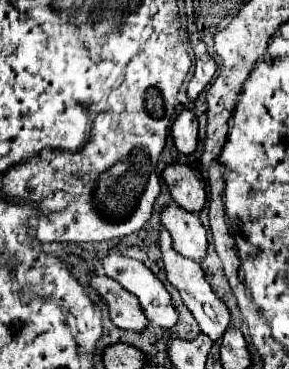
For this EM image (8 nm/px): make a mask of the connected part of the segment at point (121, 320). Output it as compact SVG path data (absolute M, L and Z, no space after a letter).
M97 272L89 274L89 286L101 296L101 300L109 308L111 322L123 330L143 330L147 326L147 318L143 316L139 302L133 294L125 292L121 284L113 282L107 276L99 276Z

